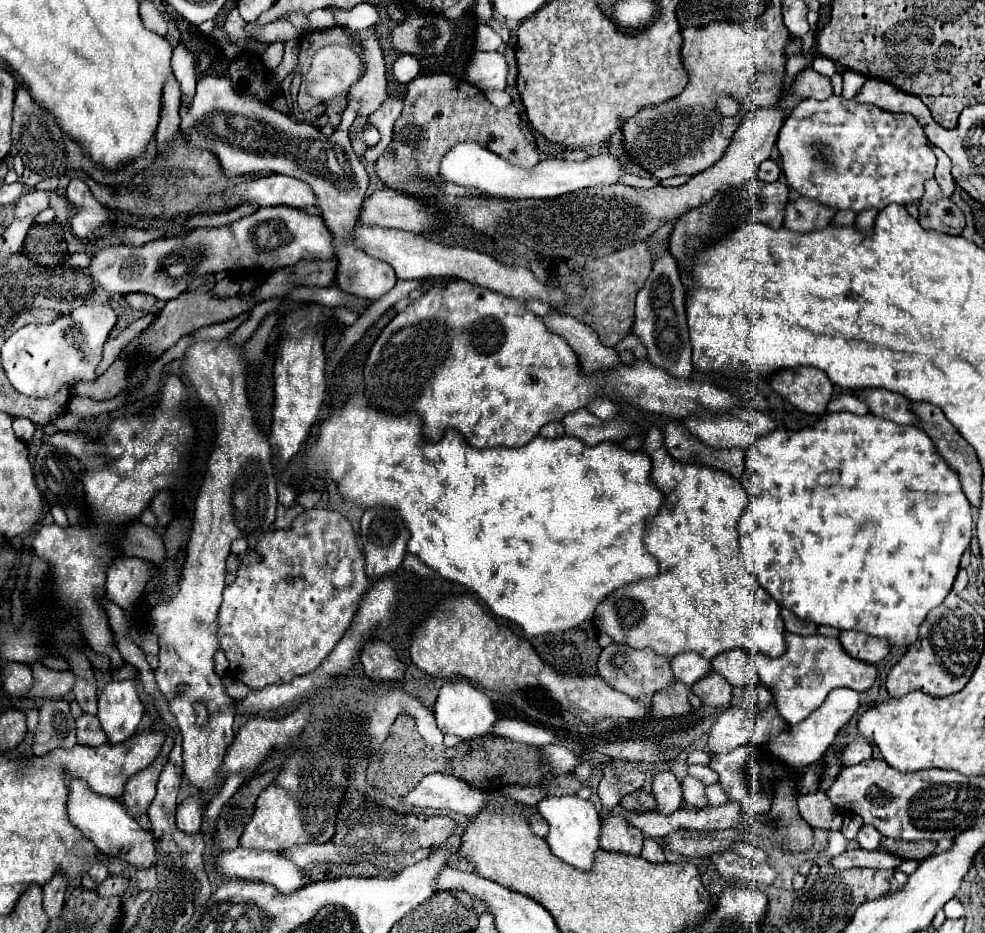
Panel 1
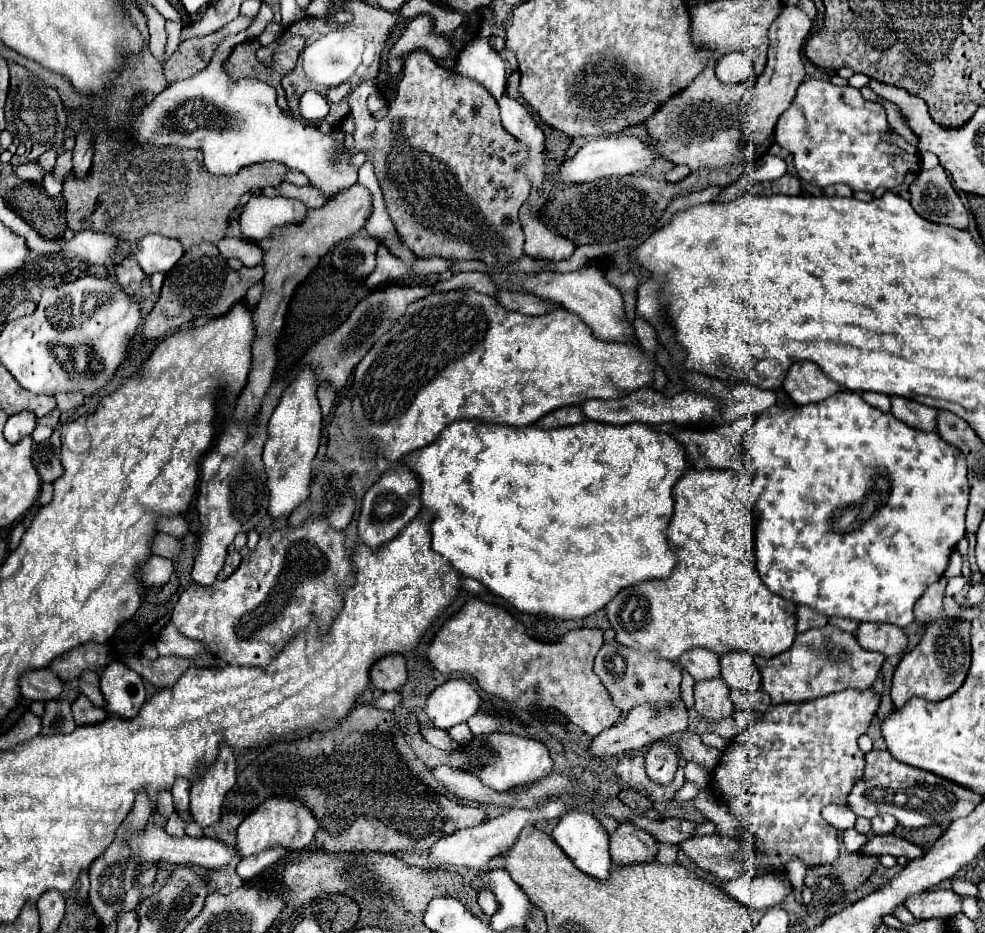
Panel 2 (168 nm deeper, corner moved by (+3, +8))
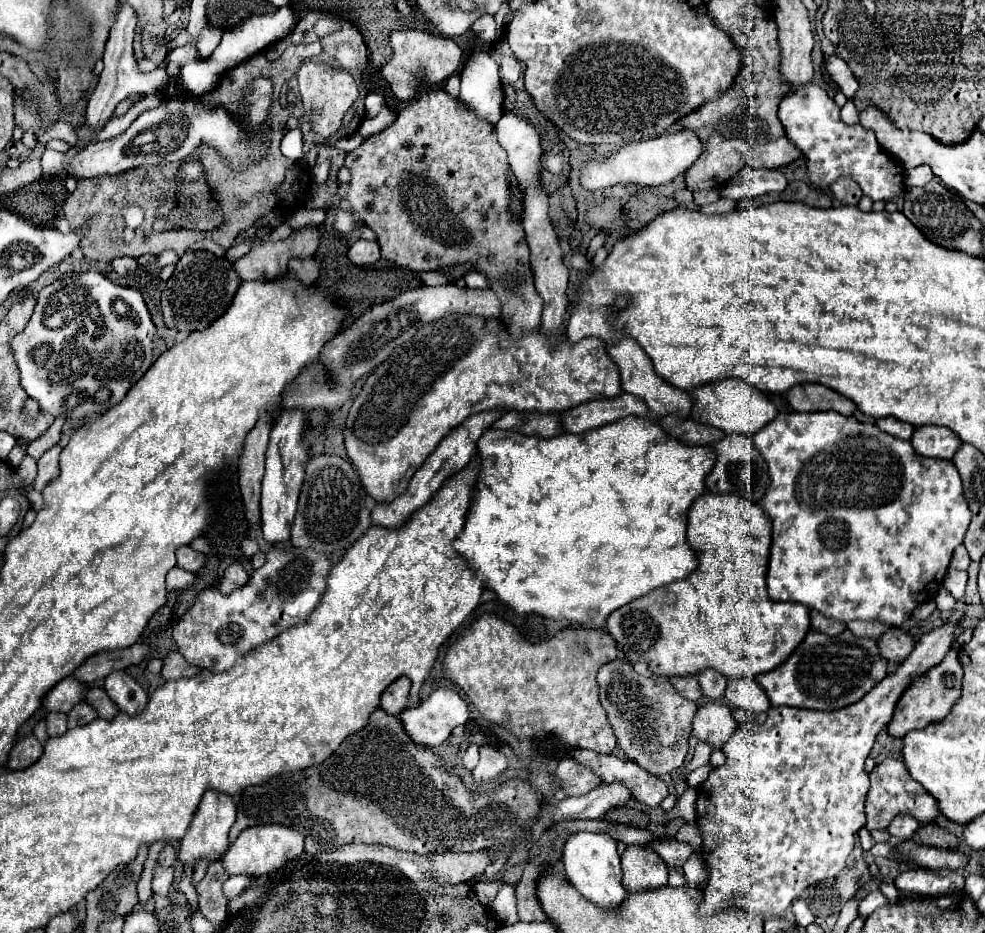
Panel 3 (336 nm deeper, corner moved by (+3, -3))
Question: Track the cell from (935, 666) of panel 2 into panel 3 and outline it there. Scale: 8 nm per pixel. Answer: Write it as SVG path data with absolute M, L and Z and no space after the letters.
M949 651L939 665L931 667L927 673L923 673L917 681L913 681L905 689L905 693L901 695L901 699L897 703L895 715L893 715L891 723L887 725L887 733L895 739L901 739L913 729L923 729L931 721L943 719L951 711L953 703L961 697L961 681L963 681L963 667L957 659L957 653Z

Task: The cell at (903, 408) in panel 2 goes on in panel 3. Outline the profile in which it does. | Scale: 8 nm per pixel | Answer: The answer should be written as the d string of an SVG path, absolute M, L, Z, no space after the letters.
M935 425L917 427L911 437L911 445L919 455L947 459L947 461L953 459L953 455L959 449L959 443L961 439L951 429L935 427Z

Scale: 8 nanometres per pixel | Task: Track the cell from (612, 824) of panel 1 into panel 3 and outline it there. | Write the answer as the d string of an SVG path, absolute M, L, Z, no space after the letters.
M637 845L627 847L621 857L623 869L623 887L629 893L639 893L647 889L657 889L667 885L667 865L665 861L651 849L643 849Z

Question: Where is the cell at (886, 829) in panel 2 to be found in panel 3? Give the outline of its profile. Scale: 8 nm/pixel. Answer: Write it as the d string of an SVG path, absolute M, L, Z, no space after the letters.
M899 815L899 817L895 817L895 821L891 821L891 825L889 825L887 829L889 829L889 833L891 833L893 837L911 839L911 835L919 829L919 821L915 821L915 817Z

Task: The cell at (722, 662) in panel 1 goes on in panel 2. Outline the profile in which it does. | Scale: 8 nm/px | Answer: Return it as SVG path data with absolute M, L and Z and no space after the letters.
M737 650L719 656L721 660L721 676L731 688L741 688L747 692L755 692L761 686L761 674L755 666L751 654Z

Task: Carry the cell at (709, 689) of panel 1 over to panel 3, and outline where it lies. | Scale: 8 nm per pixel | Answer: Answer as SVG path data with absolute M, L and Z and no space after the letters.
M721 701L703 703L693 717L693 735L699 741L713 745L713 749L721 749L735 733L735 729L737 723L731 715L731 709Z

